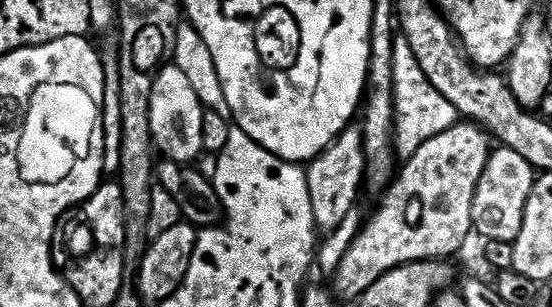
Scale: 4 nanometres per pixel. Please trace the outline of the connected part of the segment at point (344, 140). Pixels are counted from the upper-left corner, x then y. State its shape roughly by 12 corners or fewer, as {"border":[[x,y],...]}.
{"border":[[350,127],[306,172],[315,223],[329,234],[358,204],[367,170]]}

